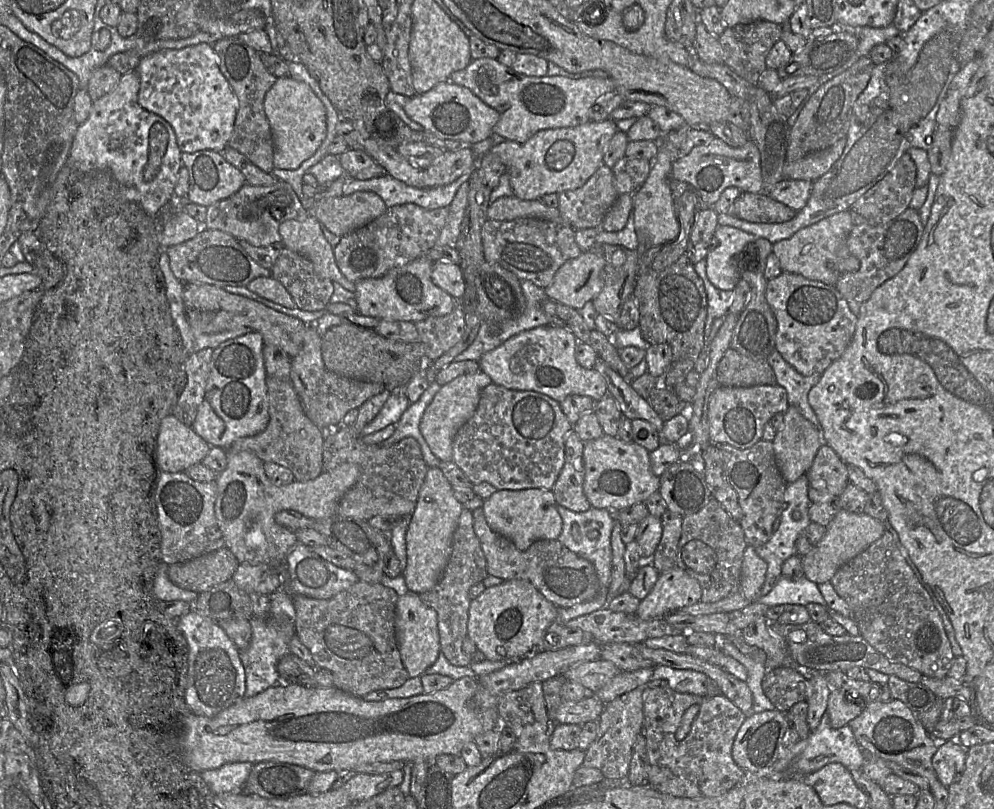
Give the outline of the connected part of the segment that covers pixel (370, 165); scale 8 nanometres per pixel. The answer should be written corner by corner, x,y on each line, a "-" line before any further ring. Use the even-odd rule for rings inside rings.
348,148
338,158
345,174
352,179
369,180
386,174
385,169
363,150

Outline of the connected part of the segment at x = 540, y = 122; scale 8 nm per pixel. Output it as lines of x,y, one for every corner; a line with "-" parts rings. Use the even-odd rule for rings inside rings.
494,58
472,59
466,68
453,72
449,82
468,88
485,104
497,110
500,117
492,133
518,142
543,129
574,127
590,121
592,106
602,97
615,93
614,83
609,77
527,76

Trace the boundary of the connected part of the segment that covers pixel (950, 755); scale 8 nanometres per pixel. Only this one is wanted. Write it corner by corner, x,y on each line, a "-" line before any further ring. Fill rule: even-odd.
937,740
939,747
932,764
939,780
947,788
961,779
966,766
967,749
957,740

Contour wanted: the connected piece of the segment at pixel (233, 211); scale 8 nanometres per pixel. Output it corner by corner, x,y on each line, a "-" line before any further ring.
277,180
270,186
245,183
232,196
207,207
207,217
203,227
227,232
236,239
247,241
254,246
268,246
282,243
279,227
283,221
303,221
307,216
307,208
287,182

